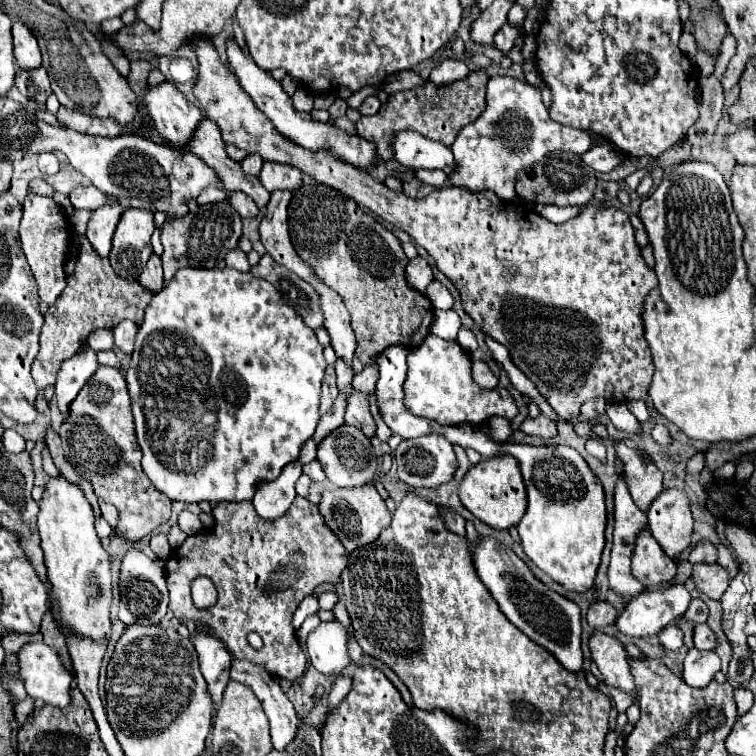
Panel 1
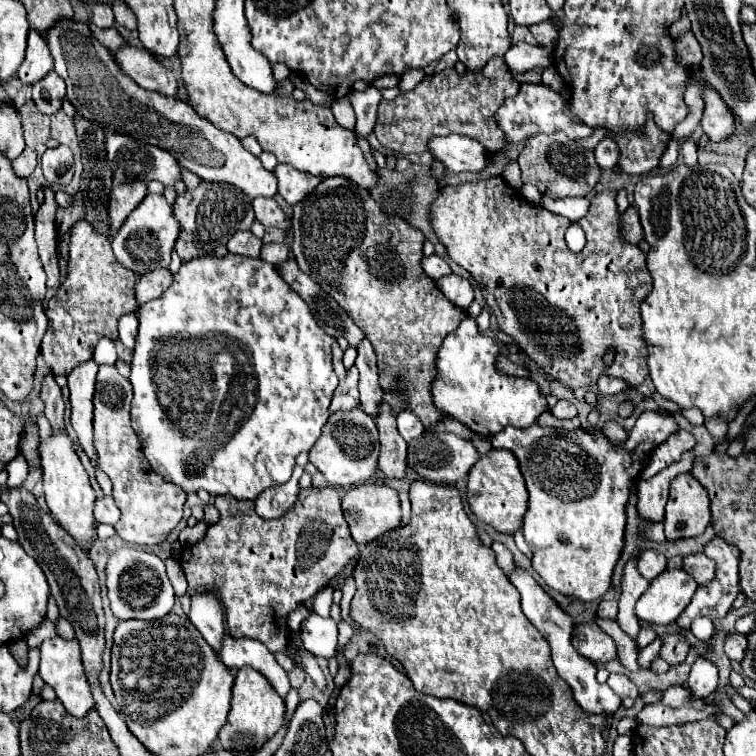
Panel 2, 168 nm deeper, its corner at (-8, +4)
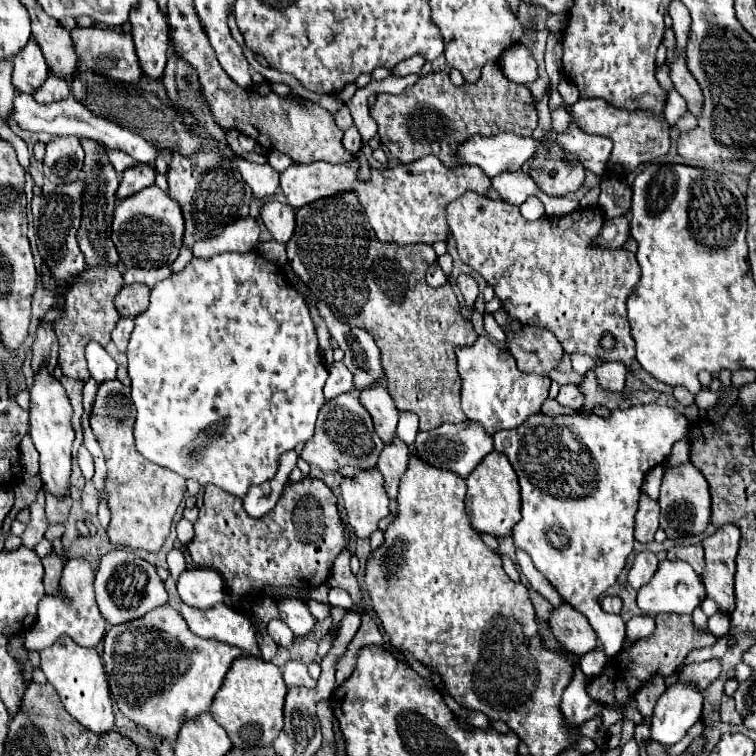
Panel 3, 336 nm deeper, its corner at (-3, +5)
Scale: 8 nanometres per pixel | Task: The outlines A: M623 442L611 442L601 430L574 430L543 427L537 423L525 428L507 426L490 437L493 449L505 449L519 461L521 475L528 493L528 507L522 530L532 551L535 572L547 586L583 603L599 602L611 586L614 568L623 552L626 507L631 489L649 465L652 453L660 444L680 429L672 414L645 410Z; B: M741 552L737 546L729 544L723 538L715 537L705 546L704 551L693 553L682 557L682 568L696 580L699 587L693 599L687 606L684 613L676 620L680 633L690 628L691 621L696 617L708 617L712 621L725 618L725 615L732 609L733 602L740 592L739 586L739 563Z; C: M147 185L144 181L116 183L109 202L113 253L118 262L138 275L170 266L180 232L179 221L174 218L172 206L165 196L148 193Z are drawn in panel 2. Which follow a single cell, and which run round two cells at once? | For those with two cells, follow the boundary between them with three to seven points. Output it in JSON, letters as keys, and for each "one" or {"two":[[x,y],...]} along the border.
{"A":"one","B":{"two":[[704,551],[715,567],[712,578],[699,586]]},"C":{"two":[[148,193],[124,218],[112,235]]}}

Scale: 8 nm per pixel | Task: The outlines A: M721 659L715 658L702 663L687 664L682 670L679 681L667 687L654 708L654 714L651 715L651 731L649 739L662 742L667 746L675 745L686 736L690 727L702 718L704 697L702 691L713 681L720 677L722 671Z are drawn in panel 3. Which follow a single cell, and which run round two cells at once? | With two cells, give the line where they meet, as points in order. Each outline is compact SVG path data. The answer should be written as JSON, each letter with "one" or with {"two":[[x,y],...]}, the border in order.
{"A":{"two":[[679,680],[691,680],[699,688],[703,689]]}}

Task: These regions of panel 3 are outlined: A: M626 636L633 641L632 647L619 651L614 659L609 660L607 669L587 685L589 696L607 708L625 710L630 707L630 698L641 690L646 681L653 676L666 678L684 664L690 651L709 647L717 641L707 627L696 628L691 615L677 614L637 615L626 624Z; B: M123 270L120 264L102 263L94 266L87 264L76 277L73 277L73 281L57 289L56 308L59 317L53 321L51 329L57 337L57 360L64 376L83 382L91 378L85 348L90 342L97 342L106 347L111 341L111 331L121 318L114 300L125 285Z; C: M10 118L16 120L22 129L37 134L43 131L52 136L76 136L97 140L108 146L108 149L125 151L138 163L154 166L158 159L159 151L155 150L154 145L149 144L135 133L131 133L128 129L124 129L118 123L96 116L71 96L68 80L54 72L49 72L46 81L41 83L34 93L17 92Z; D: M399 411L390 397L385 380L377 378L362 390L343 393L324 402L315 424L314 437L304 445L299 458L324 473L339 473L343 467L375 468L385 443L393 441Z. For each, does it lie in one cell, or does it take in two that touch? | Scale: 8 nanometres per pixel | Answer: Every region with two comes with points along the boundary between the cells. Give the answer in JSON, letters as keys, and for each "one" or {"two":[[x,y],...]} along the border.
{"A":{"two":[[655,616],[653,633],[633,642]]},"B":"one","C":{"two":[[31,94],[38,102],[43,104],[70,96]]},"D":{"two":[[358,391],[356,398],[367,411],[375,433],[384,443]]}}

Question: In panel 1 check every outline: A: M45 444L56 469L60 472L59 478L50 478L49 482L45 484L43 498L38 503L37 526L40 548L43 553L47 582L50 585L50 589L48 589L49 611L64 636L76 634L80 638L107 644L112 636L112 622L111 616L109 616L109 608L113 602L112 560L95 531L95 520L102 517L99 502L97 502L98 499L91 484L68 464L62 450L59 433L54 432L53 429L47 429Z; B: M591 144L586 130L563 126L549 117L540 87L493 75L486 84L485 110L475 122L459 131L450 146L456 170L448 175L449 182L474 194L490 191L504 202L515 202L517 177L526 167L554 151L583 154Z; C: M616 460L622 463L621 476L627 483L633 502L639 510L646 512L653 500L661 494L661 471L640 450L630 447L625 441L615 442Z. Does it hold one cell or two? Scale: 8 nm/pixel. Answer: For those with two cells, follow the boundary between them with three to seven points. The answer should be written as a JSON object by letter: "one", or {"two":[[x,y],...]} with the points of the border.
{"A":{"two":[[60,475],[78,487],[96,517]]},"B":"one","C":"one"}

